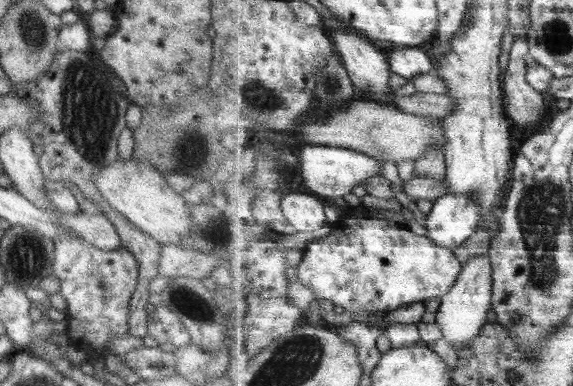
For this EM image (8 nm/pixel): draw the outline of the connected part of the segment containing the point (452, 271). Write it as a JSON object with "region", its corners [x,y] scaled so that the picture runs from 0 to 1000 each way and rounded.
{"region":[[[607,541],[611,554],[599,552],[593,580],[558,604],[532,637],[529,679],[520,689],[520,728],[546,751],[553,777],[576,777],[609,808],[682,811],[721,785],[770,775],[794,741],[810,689],[787,642],[770,642],[745,611],[729,611],[700,578],[646,565],[640,549]]]}

